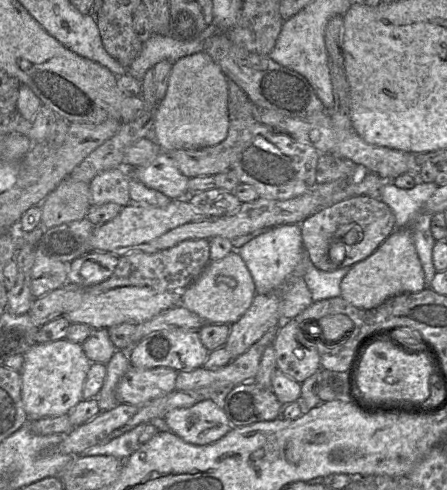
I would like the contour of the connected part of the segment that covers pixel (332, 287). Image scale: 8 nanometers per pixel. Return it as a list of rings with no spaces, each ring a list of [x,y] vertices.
[[[309,264],[309,268],[304,275],[304,281],[311,293],[312,301],[316,302],[340,296],[341,280],[349,270],[350,267],[345,267],[327,272]]]

